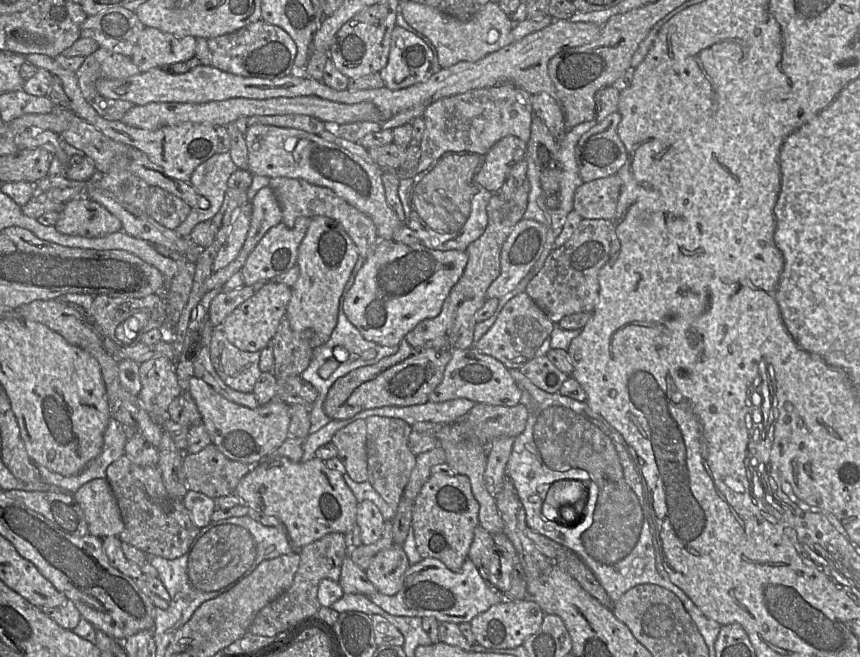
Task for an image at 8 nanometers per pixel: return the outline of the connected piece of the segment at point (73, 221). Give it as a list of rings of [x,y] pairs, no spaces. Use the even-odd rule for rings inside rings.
[[[87,196],[65,202],[59,213],[54,226],[62,234],[99,238],[122,230],[122,223],[115,215]]]

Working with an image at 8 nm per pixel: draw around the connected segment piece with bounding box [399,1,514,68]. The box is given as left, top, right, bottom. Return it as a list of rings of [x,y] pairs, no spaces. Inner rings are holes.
[[[400,1],[399,11],[409,25],[431,40],[442,68],[448,68],[460,61],[478,61],[514,42],[512,36],[514,23],[496,2],[489,1],[466,21],[413,1]]]

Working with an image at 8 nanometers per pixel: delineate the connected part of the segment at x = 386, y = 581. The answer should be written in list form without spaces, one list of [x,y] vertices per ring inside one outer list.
[[[393,544],[390,548],[378,552],[365,572],[378,592],[391,596],[402,588],[404,574],[409,566],[402,545]]]

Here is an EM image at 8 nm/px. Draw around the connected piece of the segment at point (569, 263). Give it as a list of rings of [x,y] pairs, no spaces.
[[[582,219],[570,239],[550,253],[541,270],[528,283],[525,292],[554,324],[574,313],[593,312],[599,297],[599,271],[610,258],[611,231],[611,220]]]

